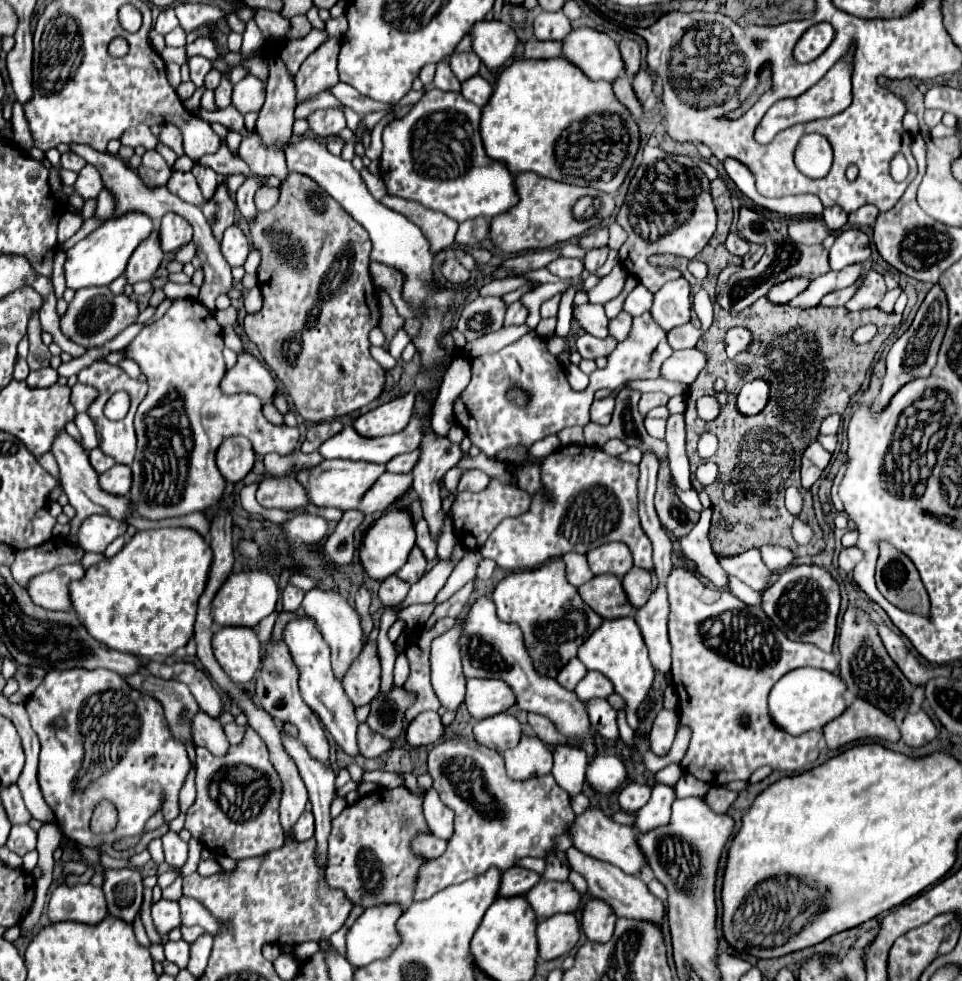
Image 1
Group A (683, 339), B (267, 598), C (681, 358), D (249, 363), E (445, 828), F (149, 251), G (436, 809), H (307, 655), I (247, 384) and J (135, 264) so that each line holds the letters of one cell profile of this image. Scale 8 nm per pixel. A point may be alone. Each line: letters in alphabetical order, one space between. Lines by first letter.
A
B
C
D I
E G
F J
H

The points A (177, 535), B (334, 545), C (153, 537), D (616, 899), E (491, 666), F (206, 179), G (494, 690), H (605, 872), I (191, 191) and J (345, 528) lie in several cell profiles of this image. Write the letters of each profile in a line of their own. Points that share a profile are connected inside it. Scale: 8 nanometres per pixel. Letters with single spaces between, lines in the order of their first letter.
A C
B J
D H
E
F
G
I

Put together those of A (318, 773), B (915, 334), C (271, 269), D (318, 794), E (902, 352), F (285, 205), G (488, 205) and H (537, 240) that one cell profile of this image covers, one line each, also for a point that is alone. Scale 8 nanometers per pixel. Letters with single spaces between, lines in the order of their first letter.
A D
B E
C F
G
H

